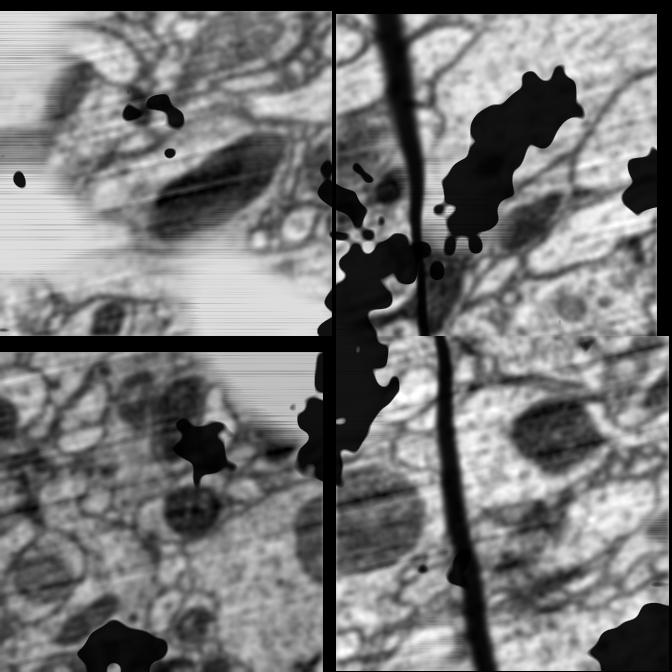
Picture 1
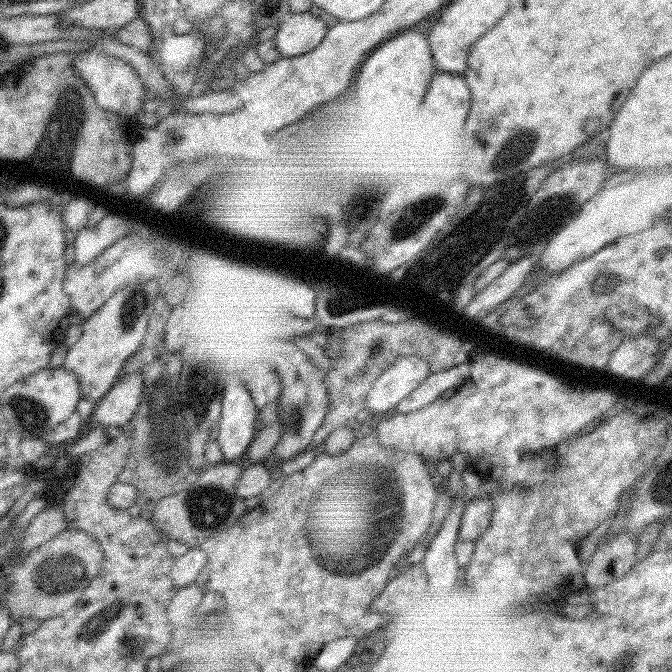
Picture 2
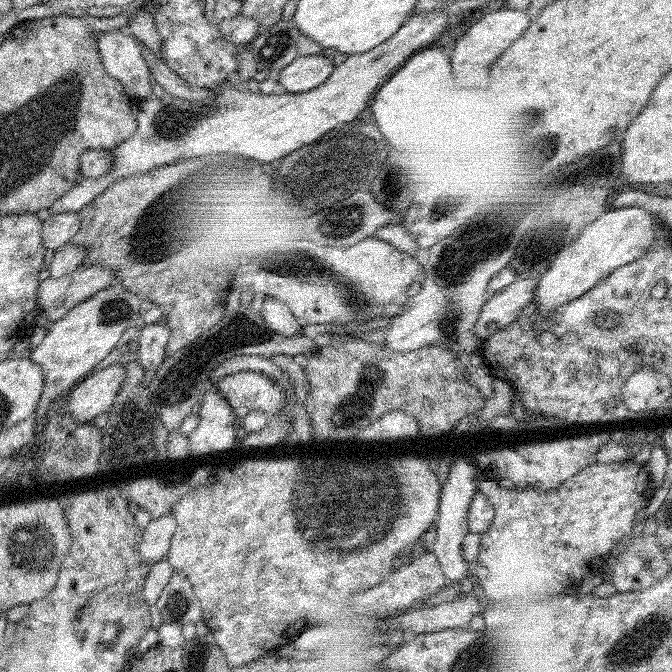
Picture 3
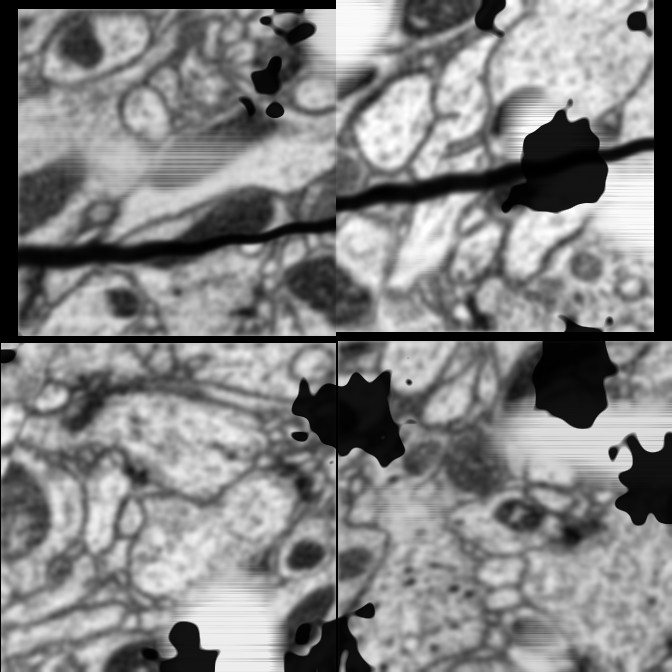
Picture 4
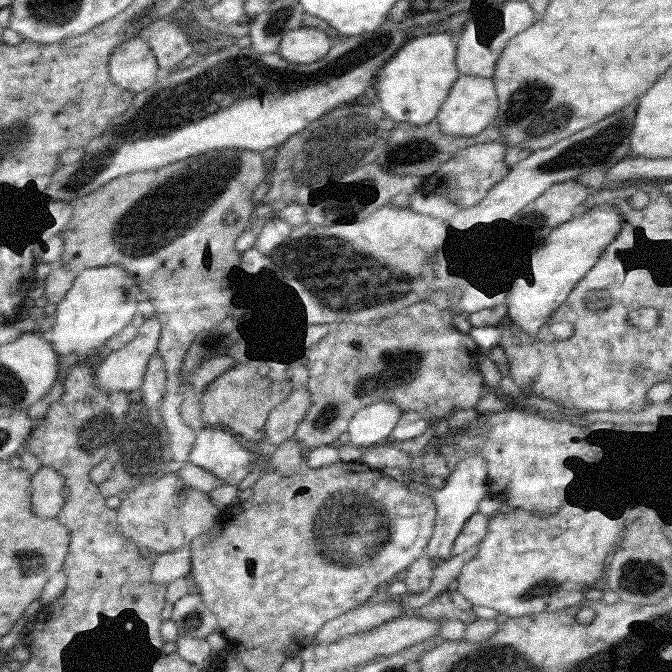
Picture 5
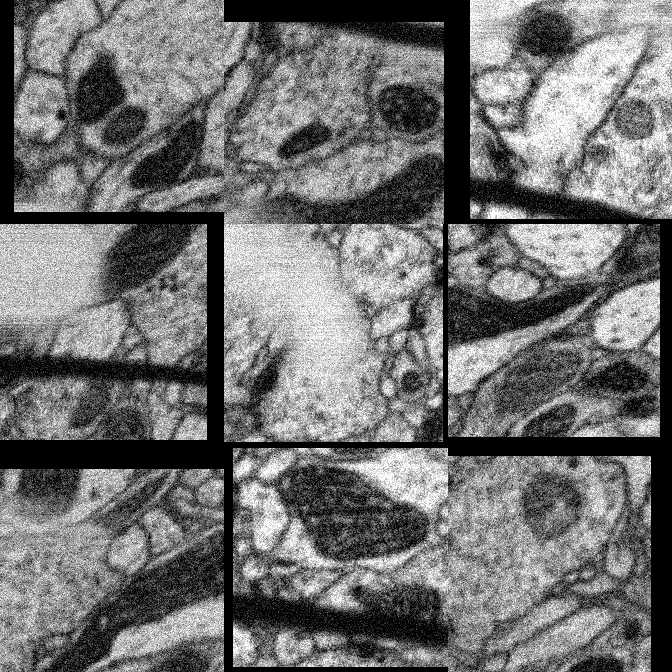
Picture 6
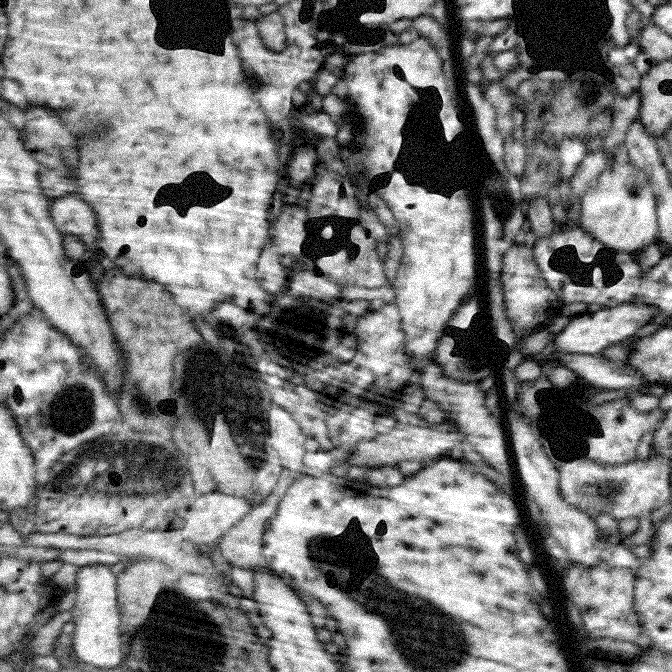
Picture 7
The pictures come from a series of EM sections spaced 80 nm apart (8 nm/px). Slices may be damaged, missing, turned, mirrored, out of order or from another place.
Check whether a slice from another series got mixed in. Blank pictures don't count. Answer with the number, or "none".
7

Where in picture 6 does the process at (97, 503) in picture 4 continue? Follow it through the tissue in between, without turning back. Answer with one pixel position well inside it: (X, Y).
(573, 98)

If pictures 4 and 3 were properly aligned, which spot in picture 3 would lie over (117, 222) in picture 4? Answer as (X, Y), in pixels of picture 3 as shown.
(101, 177)

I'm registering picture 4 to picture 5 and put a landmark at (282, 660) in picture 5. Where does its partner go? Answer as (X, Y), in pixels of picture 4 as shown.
(659, 656)

